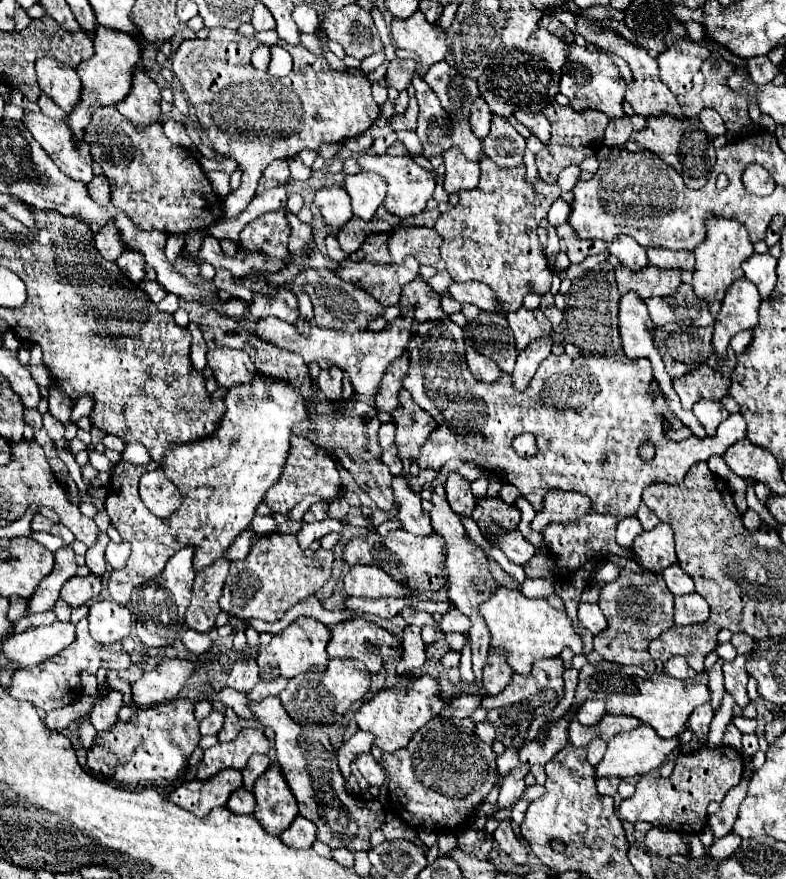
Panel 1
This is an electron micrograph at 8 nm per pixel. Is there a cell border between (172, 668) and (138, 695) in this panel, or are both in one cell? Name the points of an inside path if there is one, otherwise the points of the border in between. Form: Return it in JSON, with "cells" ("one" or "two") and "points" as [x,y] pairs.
{"cells":"one","points":[[155,681]]}

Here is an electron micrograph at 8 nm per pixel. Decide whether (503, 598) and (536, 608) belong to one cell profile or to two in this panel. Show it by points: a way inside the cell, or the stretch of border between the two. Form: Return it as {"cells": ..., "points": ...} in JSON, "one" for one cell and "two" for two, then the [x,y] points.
{"cells":"one","points":[[517,612]]}

